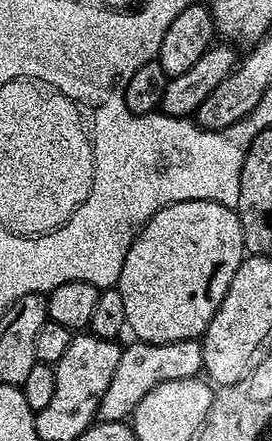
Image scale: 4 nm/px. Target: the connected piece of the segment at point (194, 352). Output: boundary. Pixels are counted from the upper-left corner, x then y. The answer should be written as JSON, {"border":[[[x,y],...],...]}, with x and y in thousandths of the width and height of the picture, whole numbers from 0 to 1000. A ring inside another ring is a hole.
{"border":[[[496,771],[489,780],[452,789],[426,850],[412,850],[412,868],[397,868],[382,905],[368,905],[360,946],[379,955],[463,955],[559,878],[632,859],[728,855],[746,844],[739,771],[651,773],[614,782],[551,782],[540,773]]]}

